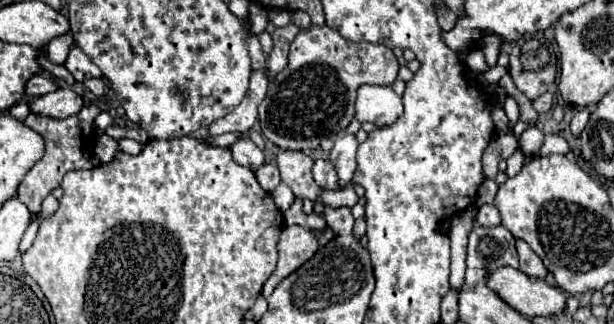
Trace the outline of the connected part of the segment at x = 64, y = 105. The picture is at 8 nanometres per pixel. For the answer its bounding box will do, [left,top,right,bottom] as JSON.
[30,88,84,120]

